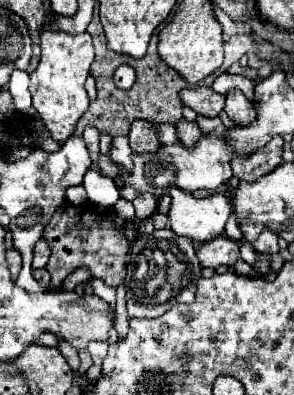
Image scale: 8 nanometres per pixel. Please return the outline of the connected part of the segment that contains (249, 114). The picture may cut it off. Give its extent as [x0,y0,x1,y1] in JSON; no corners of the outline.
[224,91,256,125]

